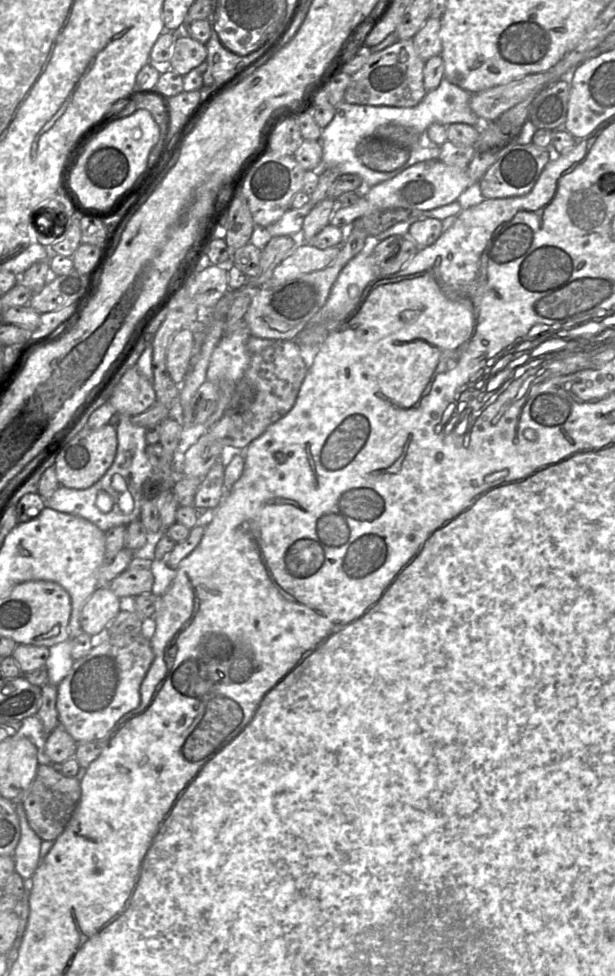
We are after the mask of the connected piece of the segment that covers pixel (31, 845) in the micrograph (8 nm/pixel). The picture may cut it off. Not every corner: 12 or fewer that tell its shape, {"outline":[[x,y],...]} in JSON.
{"outline":[[23,804],[13,851],[15,872],[30,881],[40,864],[42,839],[29,825]]}

